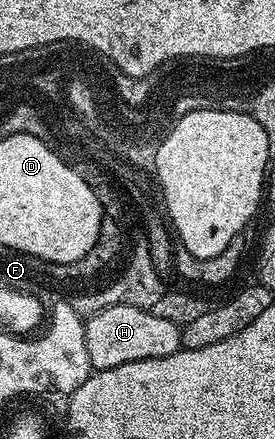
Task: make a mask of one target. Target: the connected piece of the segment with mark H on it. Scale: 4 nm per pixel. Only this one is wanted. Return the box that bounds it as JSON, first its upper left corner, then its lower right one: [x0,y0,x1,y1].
[83,307,183,372]

